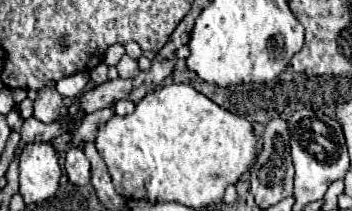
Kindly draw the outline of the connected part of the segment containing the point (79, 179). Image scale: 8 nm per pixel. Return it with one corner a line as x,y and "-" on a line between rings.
73,146
67,150
65,156
65,172
69,176
69,182
75,186
85,186
91,182
89,178
89,160
85,158
83,150

